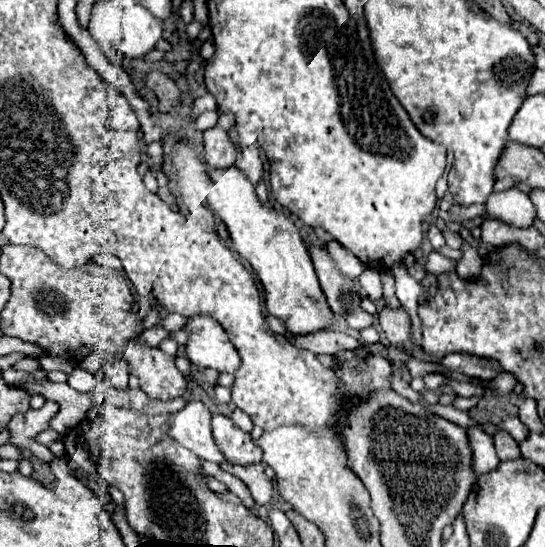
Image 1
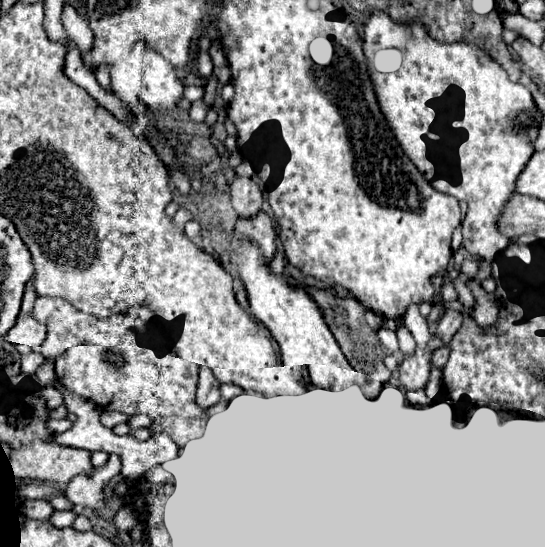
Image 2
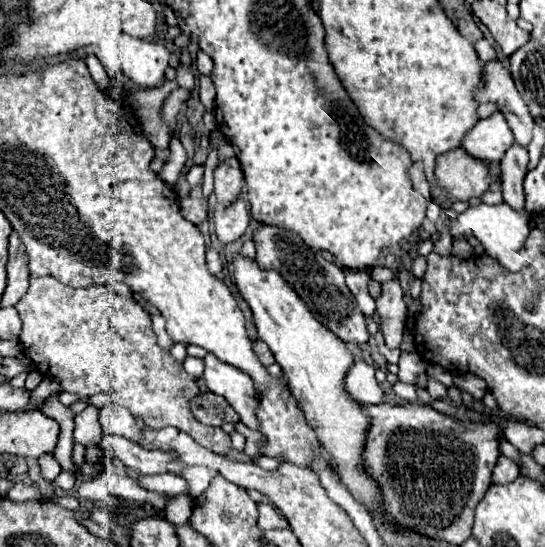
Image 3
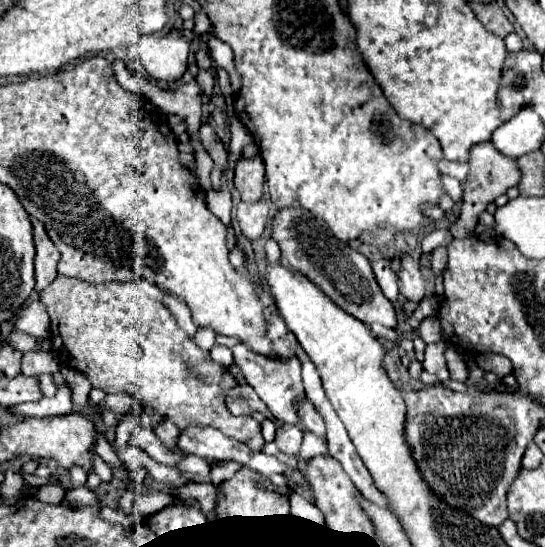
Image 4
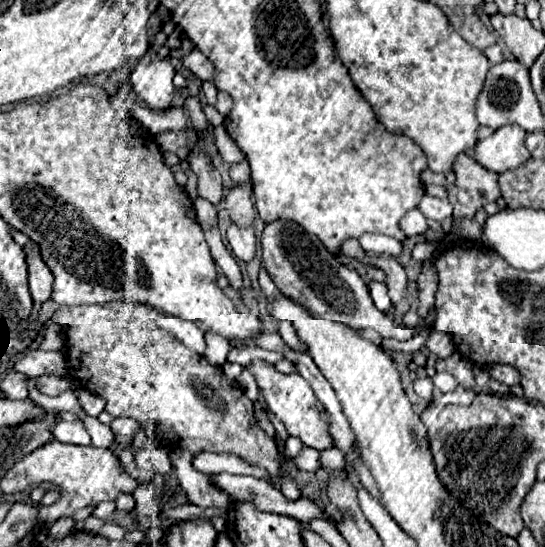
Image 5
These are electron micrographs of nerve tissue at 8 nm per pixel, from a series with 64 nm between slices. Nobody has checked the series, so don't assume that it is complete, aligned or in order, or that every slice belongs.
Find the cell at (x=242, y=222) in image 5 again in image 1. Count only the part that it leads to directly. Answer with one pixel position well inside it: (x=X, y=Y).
(x=220, y=153)

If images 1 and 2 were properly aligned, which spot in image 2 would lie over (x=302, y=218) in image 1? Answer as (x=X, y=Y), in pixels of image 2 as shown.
(x=318, y=277)

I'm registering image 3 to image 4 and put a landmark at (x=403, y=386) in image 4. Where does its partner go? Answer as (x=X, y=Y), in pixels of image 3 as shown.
(x=375, y=398)

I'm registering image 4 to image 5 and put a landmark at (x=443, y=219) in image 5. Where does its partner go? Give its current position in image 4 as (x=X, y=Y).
(x=453, y=206)

